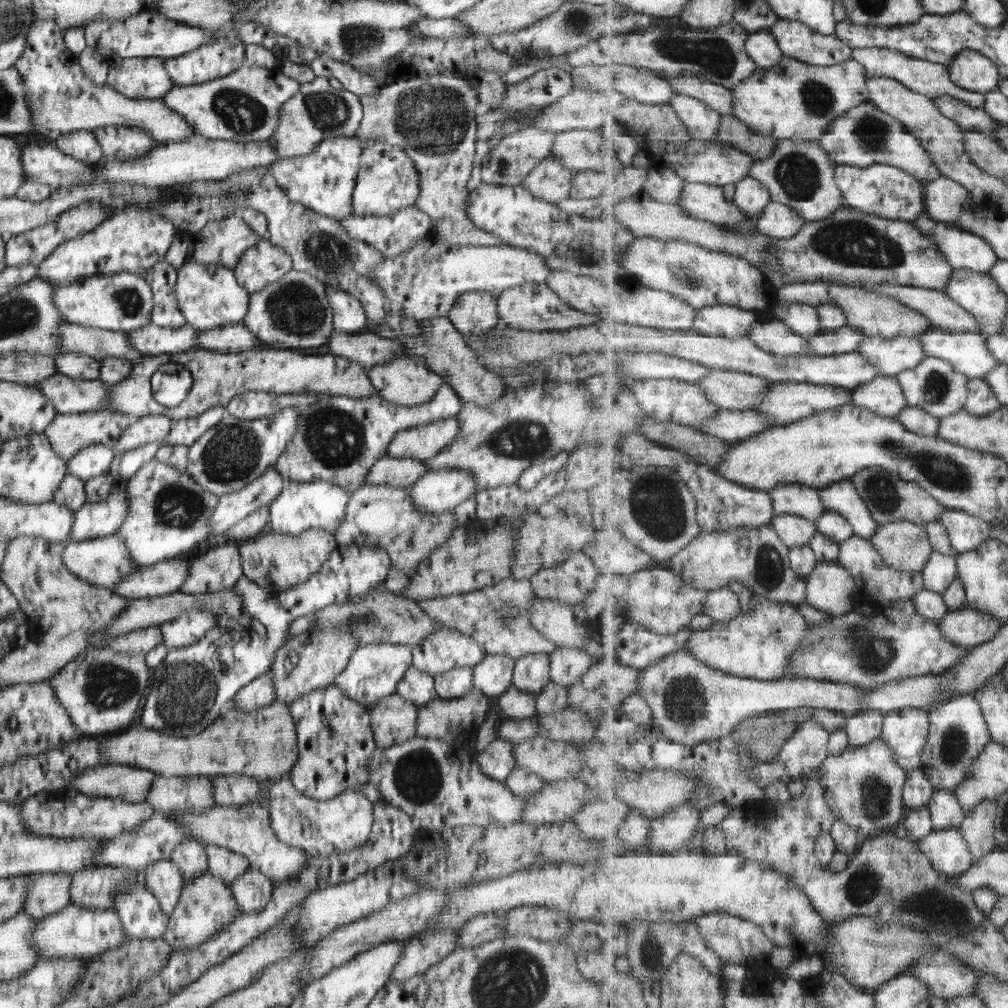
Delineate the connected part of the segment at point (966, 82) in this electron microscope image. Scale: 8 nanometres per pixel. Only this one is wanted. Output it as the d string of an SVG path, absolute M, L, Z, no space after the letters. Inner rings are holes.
M973 49L960 54L950 68L960 86L983 93L1000 90L1005 78L1001 66L990 55Z

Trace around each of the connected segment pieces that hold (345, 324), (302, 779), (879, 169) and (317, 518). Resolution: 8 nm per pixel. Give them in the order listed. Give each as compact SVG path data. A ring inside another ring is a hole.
M325 288L330 307L333 312L333 328L344 333L358 334L367 321L362 303L350 297L344 290Z
M333 683L310 691L289 704L294 719L298 759L289 777L298 792L318 801L328 801L344 792L370 783L368 763L378 748L372 734L369 710L348 698Z
M840 164L837 169L837 179L845 190L847 204L884 218L913 222L925 216L925 212L929 212L926 183L899 166L884 164L865 169Z
M285 479L281 493L269 506L268 531L298 536L309 529L322 529L335 534L340 521L346 517L349 497L348 492L332 482L296 482Z

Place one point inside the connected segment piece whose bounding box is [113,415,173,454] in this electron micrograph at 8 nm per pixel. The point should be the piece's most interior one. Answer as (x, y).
(149, 428)

